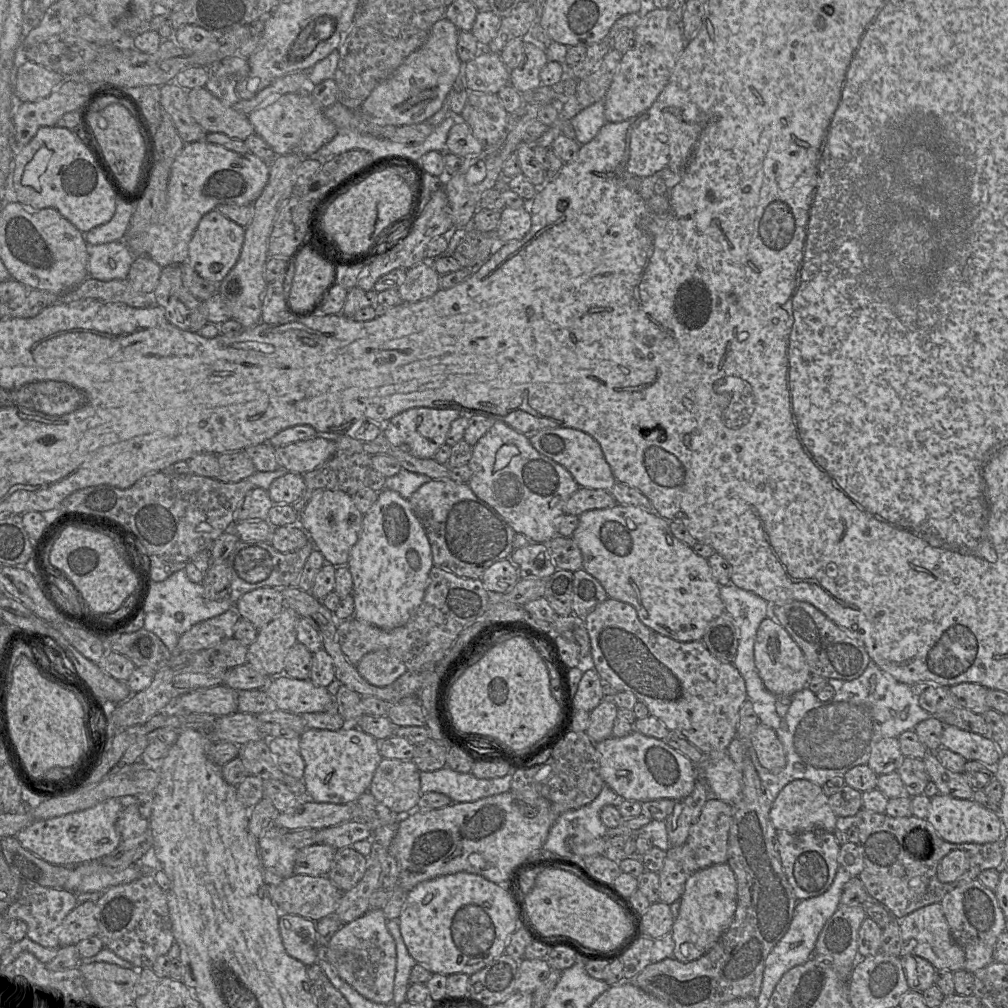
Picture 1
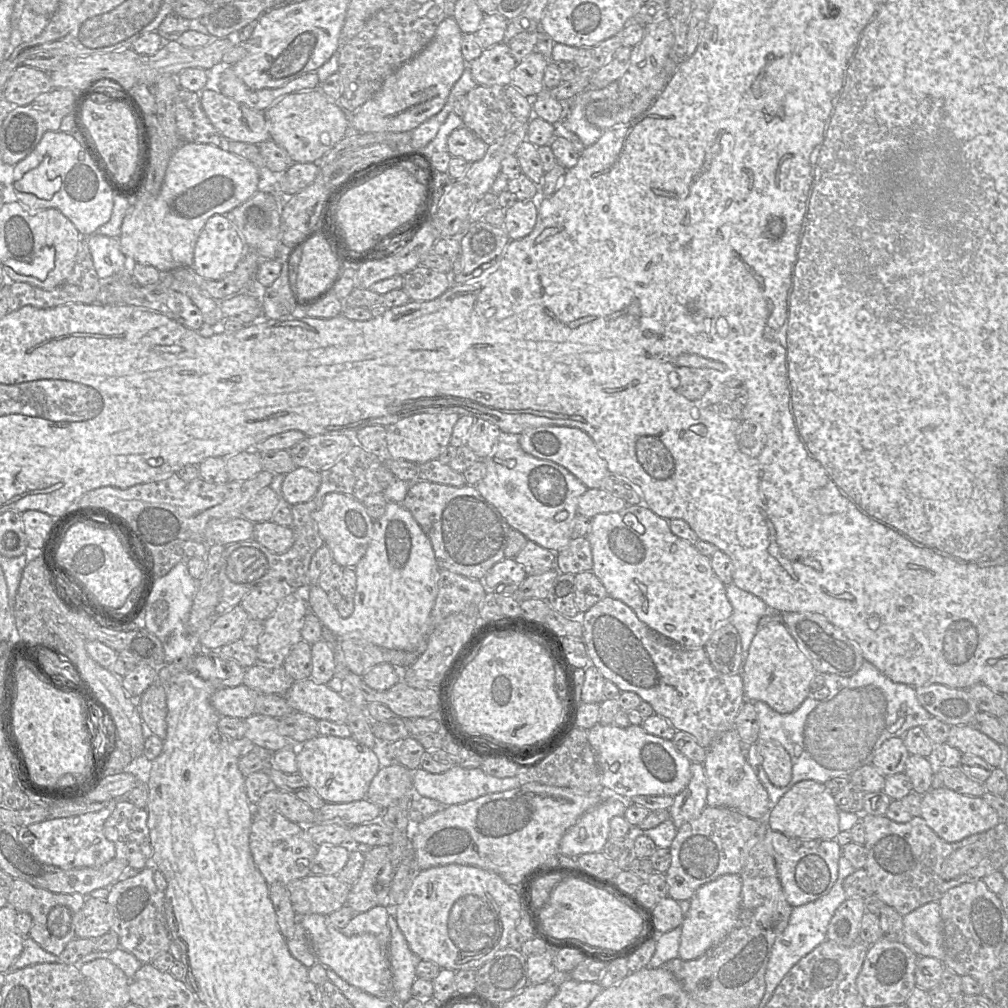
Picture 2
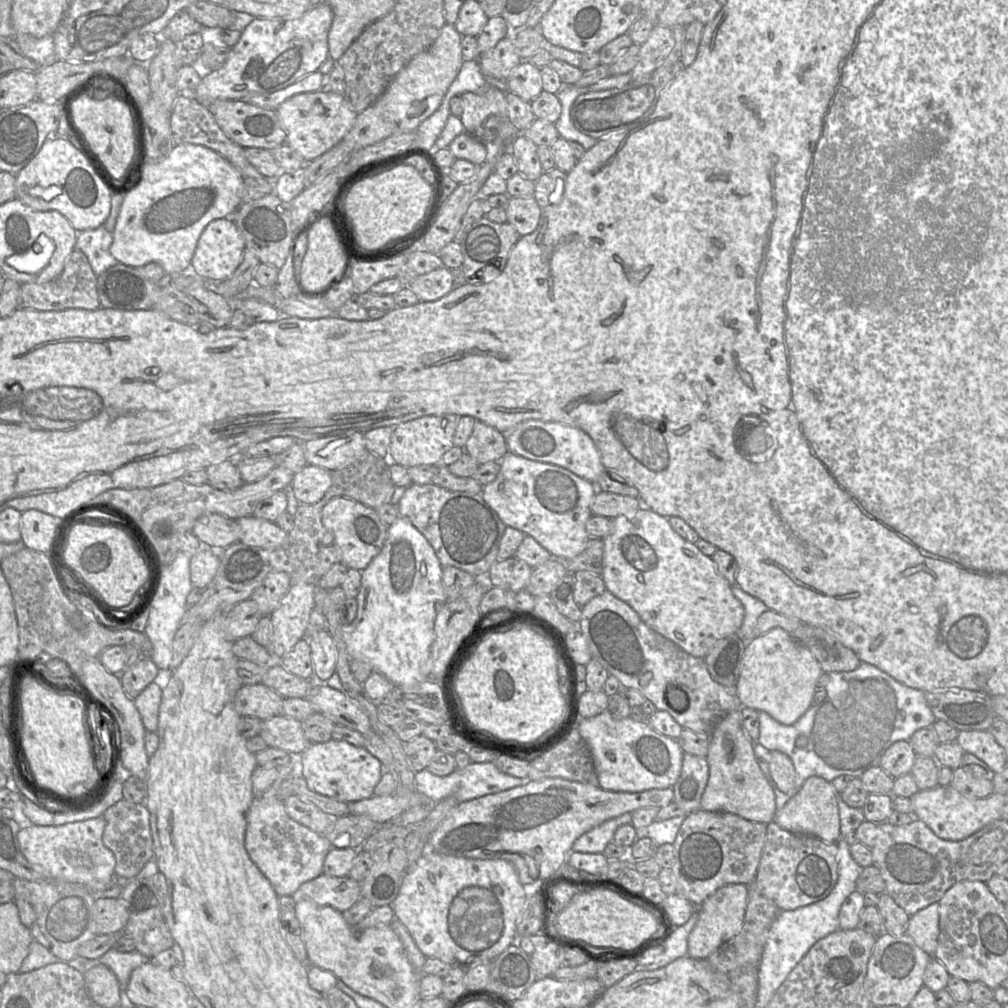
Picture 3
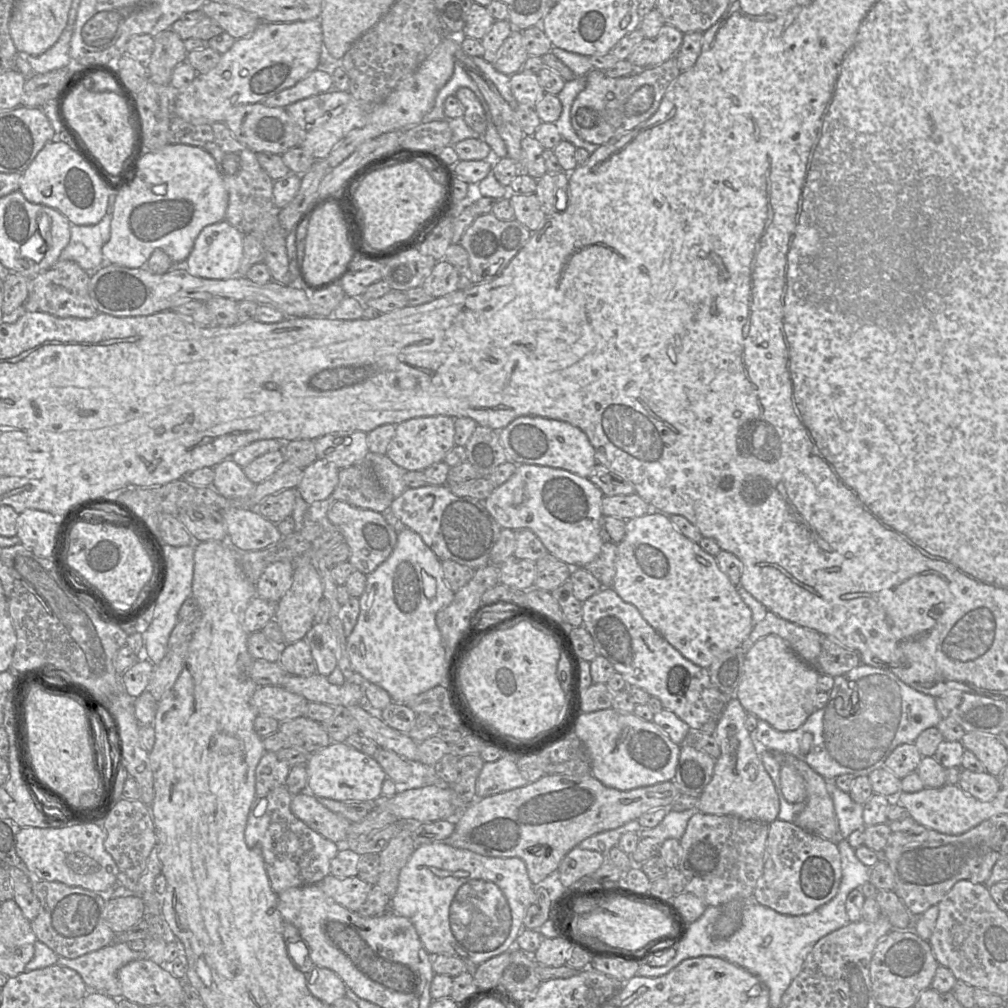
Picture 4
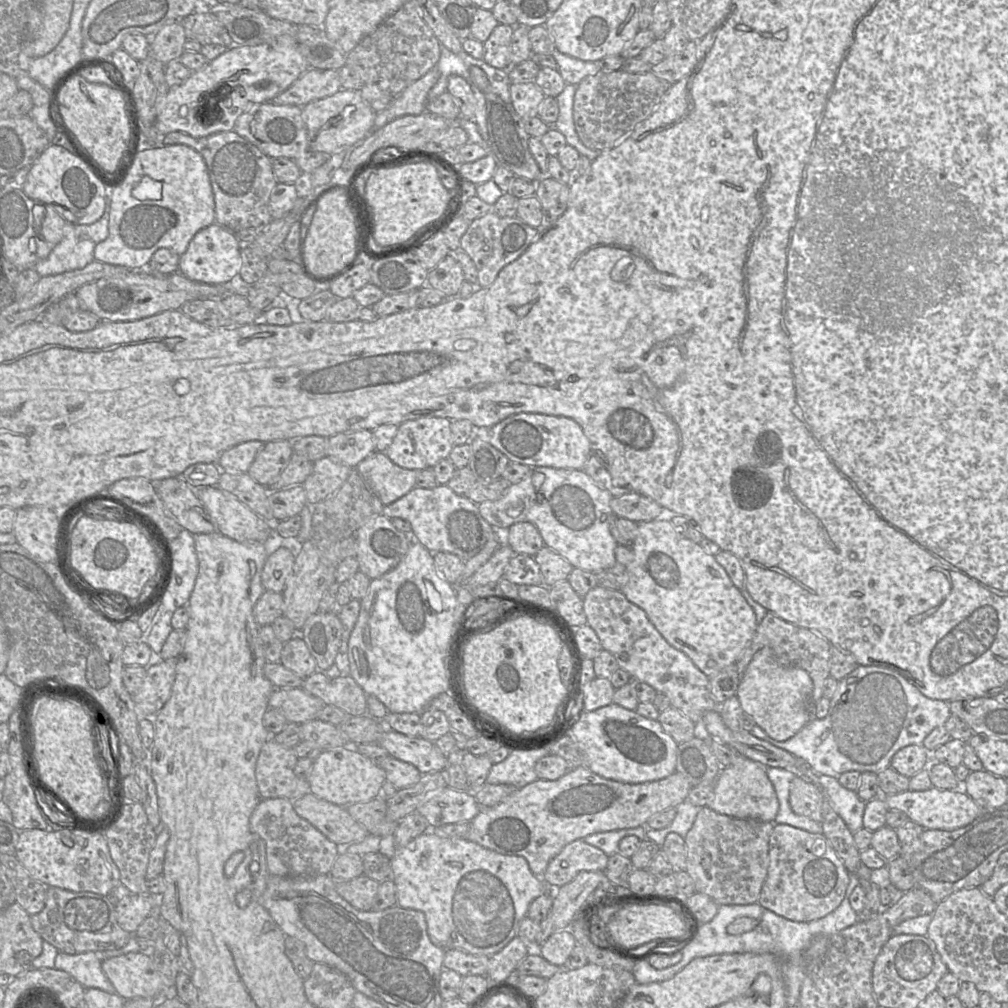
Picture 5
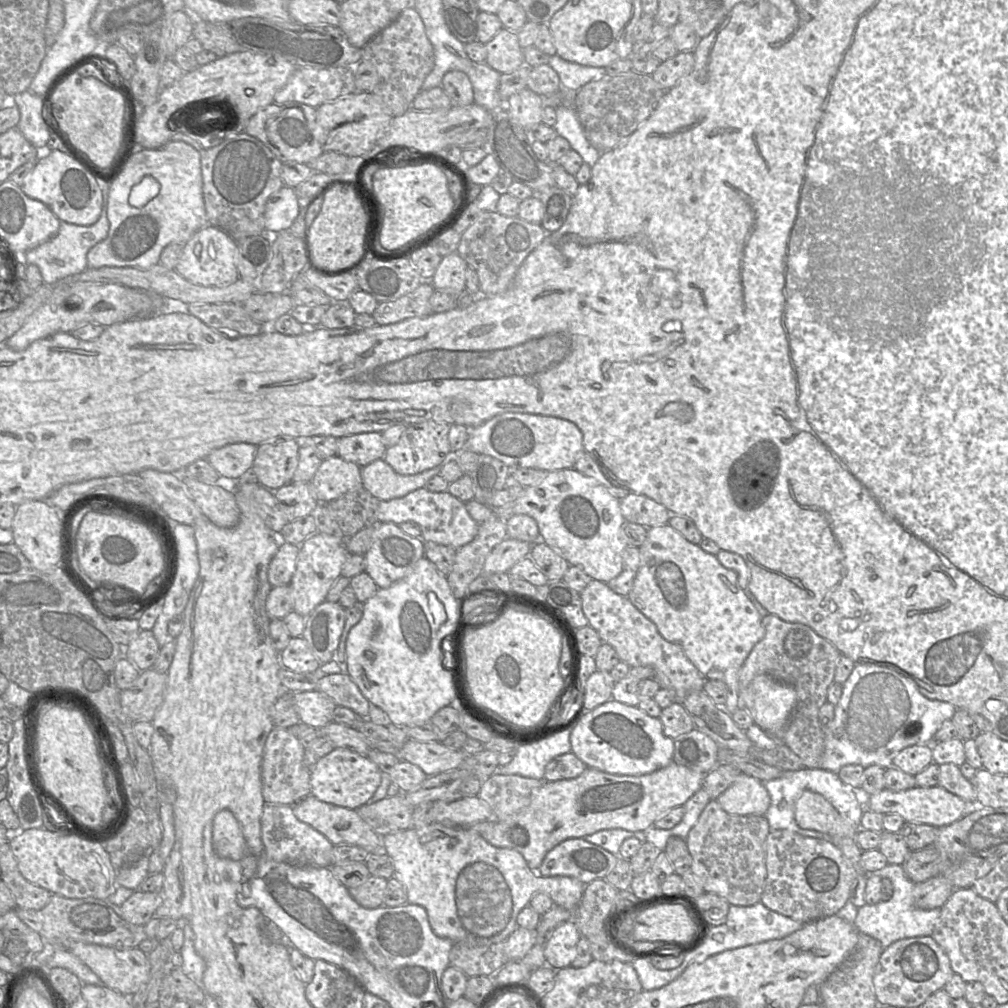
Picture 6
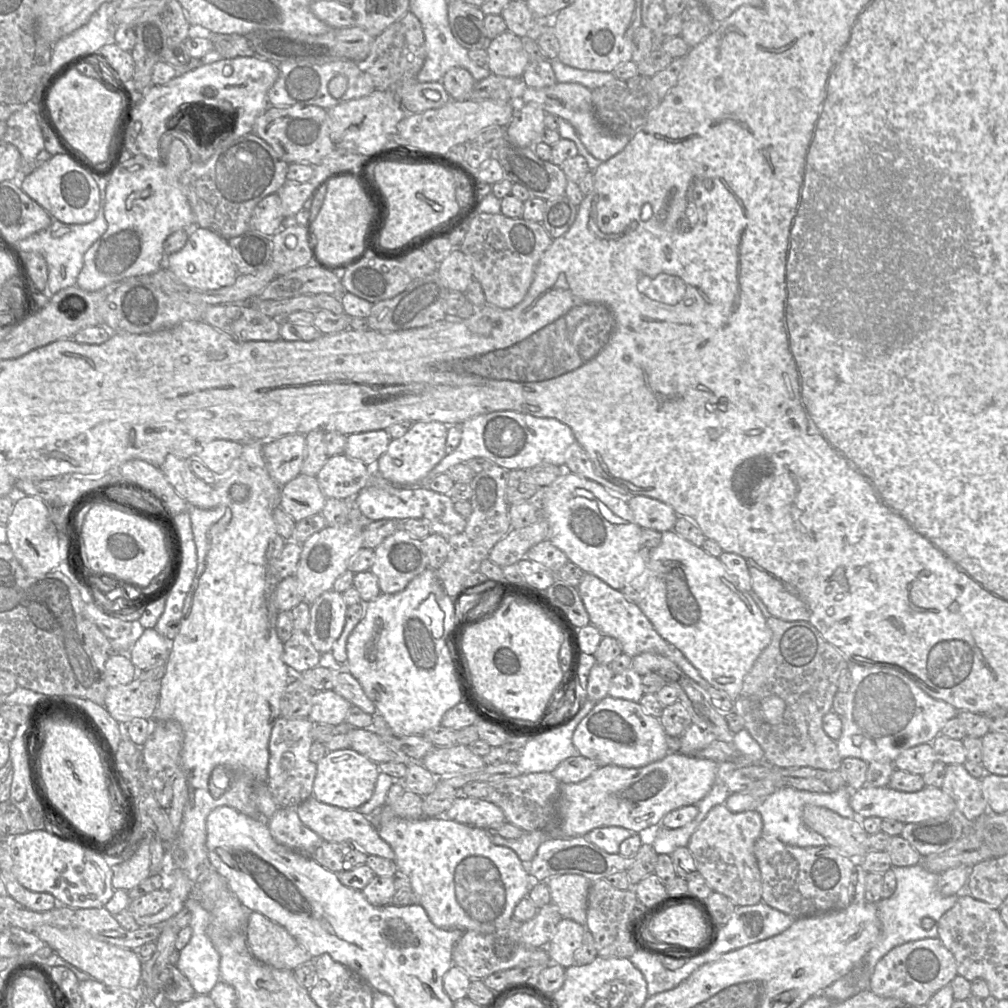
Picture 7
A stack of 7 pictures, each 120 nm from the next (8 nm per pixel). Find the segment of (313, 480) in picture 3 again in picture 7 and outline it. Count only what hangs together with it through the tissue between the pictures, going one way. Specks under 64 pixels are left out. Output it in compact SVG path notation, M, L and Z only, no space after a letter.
M343 453L328 457L316 477L325 497L346 499L371 483L373 472L374 468Z

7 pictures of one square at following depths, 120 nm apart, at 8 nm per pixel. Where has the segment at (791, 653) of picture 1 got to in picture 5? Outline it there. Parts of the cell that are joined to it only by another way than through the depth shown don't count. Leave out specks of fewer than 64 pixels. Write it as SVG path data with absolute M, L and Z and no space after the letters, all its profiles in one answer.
M758 650L741 677L736 695L747 715L772 739L786 741L793 737L811 719L812 680L797 667L780 664L772 650Z

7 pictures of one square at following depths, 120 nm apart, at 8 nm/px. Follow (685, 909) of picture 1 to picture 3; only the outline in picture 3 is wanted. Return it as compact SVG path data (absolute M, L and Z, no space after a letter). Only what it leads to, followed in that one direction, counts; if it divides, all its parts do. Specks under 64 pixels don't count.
M728 884L711 894L699 906L698 921L688 936L688 956L705 960L724 942L736 936L742 928L748 903L745 884Z

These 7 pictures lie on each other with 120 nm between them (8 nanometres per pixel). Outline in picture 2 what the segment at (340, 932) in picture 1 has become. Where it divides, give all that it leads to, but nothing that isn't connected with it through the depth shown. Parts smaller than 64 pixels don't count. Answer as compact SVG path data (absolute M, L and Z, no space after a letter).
M377 905L366 912L356 913L340 931L346 936L371 933L376 936L381 946L388 951L391 940L388 917L392 912L387 905Z

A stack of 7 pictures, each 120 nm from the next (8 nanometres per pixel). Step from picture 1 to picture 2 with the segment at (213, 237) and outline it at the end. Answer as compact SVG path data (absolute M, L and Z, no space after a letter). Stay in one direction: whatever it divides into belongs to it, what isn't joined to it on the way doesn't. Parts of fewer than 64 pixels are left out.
M214 214L201 230L192 268L204 279L221 280L234 271L247 246L237 227L223 214Z

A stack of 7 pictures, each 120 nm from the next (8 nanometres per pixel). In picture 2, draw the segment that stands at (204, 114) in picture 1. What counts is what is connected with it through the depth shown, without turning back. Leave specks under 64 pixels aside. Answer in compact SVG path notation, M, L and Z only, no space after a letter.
M206 88L200 92L200 102L212 125L226 139L250 144L270 139L264 111L251 109Z

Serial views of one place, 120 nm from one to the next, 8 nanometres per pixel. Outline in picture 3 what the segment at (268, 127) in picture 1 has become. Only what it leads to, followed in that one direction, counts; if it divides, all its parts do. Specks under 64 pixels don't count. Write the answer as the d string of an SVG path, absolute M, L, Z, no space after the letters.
M324 88L294 95L284 101L276 113L286 134L285 144L300 154L305 163L312 162L340 143L354 125L358 114L349 107L343 94Z

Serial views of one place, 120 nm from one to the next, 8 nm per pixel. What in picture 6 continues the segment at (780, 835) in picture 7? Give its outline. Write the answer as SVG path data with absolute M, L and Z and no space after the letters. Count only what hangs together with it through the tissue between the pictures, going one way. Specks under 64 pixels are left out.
M802 768L796 771L783 771L778 778L763 782L763 784L770 796L770 806L764 814L768 821L770 831L788 830L805 837L830 840L824 833L800 828L795 821L795 802L802 792L806 790L822 795L842 817L854 825L860 826L860 820L865 810L863 805L864 796L861 796L857 789L843 783L834 772L820 768Z

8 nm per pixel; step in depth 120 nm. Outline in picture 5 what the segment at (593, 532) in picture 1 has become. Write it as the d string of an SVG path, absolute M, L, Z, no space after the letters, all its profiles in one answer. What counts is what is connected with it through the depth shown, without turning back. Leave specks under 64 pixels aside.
M666 514L639 523L631 549L633 559L626 568L626 584L621 590L626 598L643 609L666 641L685 653L708 677L716 676L722 669L735 664L753 638L758 623L753 609L715 556L684 536Z

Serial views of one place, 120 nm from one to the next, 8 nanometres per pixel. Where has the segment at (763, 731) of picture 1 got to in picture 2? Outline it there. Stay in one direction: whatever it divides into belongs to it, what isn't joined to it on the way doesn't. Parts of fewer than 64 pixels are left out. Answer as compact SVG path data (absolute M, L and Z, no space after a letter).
M759 738L756 744L770 782L777 787L787 786L792 778L792 762L788 752L774 740Z

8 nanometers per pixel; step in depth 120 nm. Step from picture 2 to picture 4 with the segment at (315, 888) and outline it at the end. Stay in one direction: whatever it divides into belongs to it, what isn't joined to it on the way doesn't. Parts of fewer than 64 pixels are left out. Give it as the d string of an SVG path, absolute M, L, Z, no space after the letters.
M328 874L318 885L336 903L353 912L359 910L373 887L357 875L339 878L332 874Z

